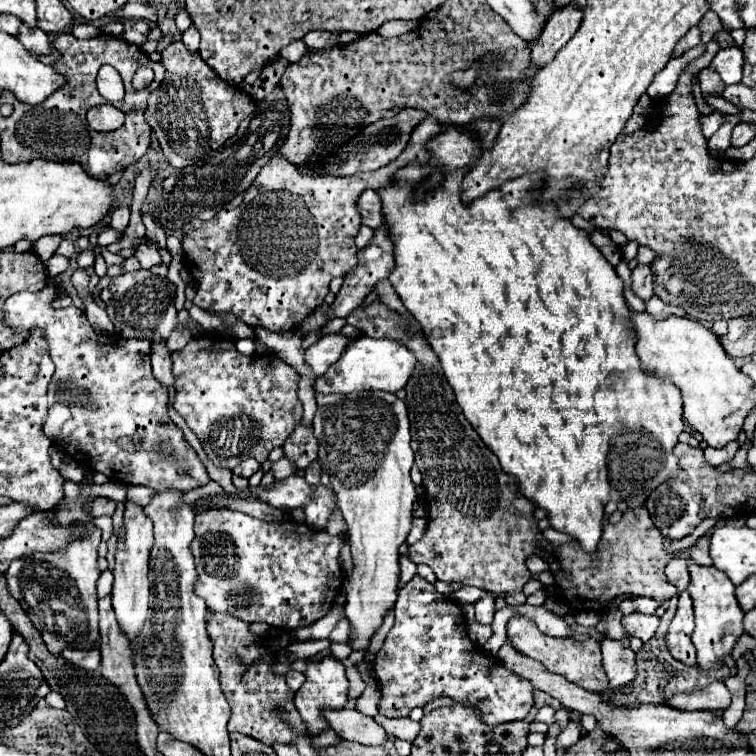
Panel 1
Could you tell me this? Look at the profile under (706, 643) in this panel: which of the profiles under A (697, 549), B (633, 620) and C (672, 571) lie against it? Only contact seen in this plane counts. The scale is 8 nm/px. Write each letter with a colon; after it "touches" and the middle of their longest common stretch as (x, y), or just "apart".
A: touches (699, 564)
B: apart
C: touches (688, 573)

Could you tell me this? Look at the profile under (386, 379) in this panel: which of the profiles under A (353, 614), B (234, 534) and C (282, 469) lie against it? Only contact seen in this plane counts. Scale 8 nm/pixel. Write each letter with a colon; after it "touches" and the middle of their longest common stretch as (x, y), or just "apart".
A: touches (355, 391)
B: apart
C: apart

